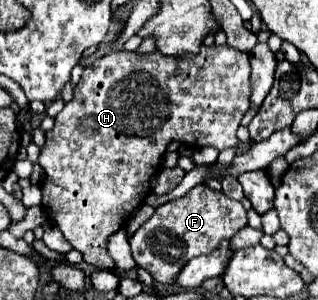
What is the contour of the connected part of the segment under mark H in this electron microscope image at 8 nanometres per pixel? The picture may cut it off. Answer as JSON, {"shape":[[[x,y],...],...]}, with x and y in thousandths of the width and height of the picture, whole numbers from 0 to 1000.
{"shape":[[[635,147],[629,173],[623,180],[579,180],[579,187],[522,187],[509,173],[478,173],[478,180],[440,180],[440,173],[346,173],[340,187],[302,200],[289,220],[264,227],[258,240],[258,260],[252,273],[239,280],[233,293],[233,327],[195,360],[195,373],[170,393],[170,427],[145,447],[145,487],[132,493],[126,507],[126,553],[138,560],[145,573],[145,600],[132,607],[132,687],[151,713],[151,727],[195,767],[201,793],[264,847],[264,873],[289,880],[289,887],[308,887],[308,893],[327,893],[327,900],[346,900],[358,893],[358,873],[352,860],[340,853],[333,840],[333,807],[340,807],[340,787],[358,780],[371,760],[384,760],[409,720],[453,680],[459,653],[472,647],[472,600],[503,573],[509,560],[509,520],[528,493],[535,473],[560,467],[597,493],[642,493],[642,487],[673,487],[679,500],[711,500],[711,493],[730,493],[742,500],[748,513],[767,513],[792,493],[792,467],[780,473],[761,473],[748,453],[742,453],[742,433],[755,420],[755,400],[761,387],[774,380],[780,367],[780,327],[786,327],[786,193],[780,180],[704,147],[704,153],[686,153],[686,147],[667,147],[667,153],[648,153]]]}

